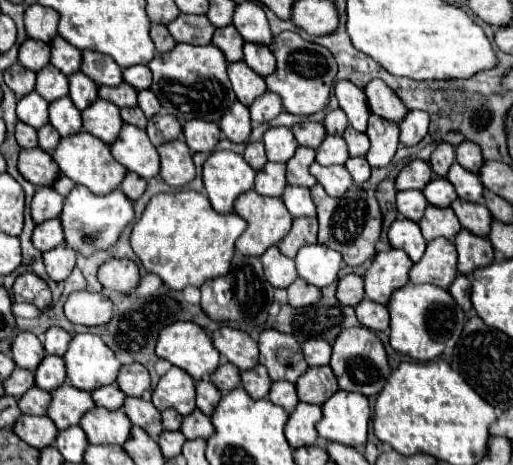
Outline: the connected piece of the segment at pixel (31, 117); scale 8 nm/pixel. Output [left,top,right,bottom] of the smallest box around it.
[16,91,48,129]

